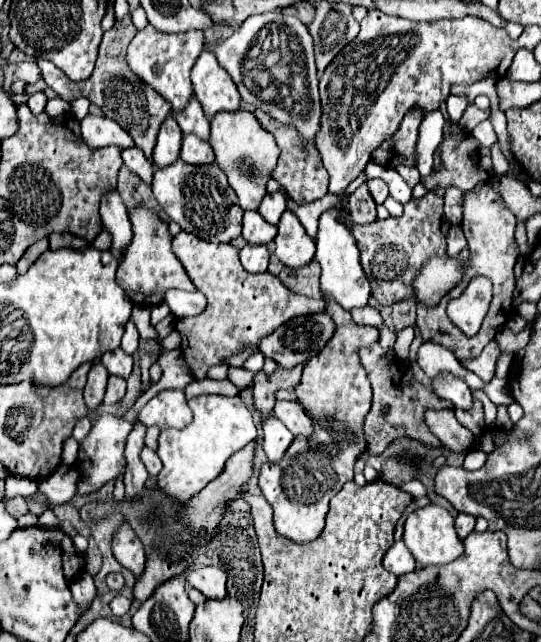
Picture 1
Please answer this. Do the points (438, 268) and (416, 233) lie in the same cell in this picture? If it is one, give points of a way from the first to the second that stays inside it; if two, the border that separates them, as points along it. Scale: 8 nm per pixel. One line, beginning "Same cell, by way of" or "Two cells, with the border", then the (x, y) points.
Two cells, with the border (414, 300), (413, 280), (421, 271), (421, 268), (430, 259), (432, 259), (433, 256), (440, 256), (441, 258), (447, 256)

